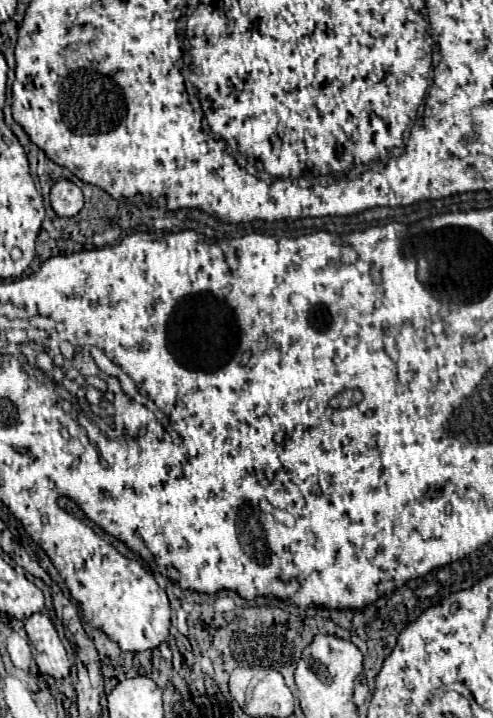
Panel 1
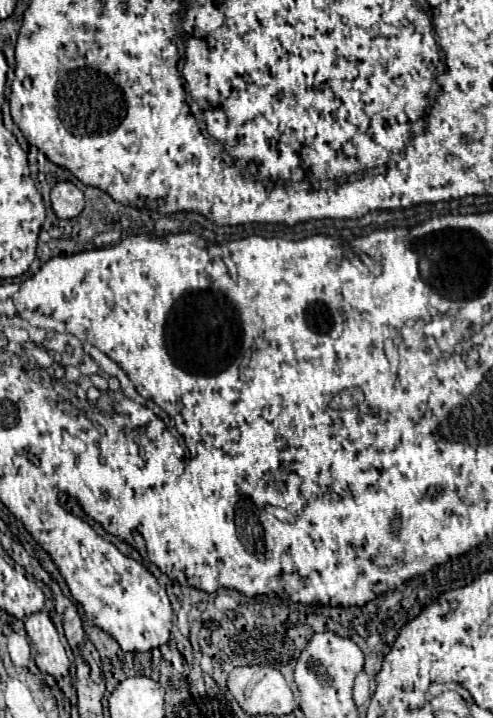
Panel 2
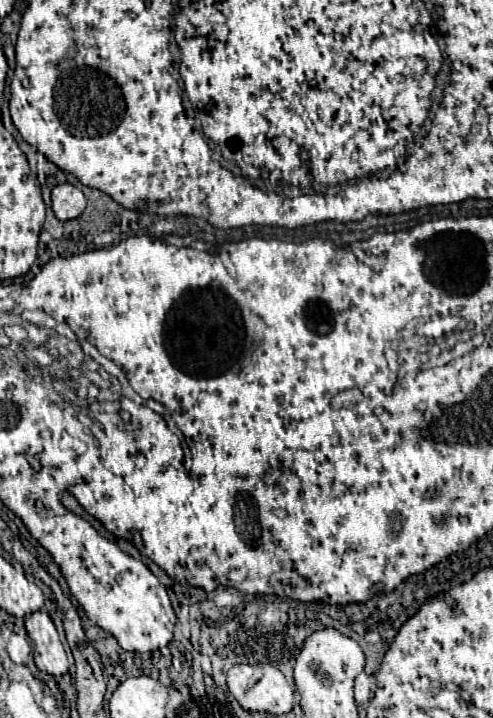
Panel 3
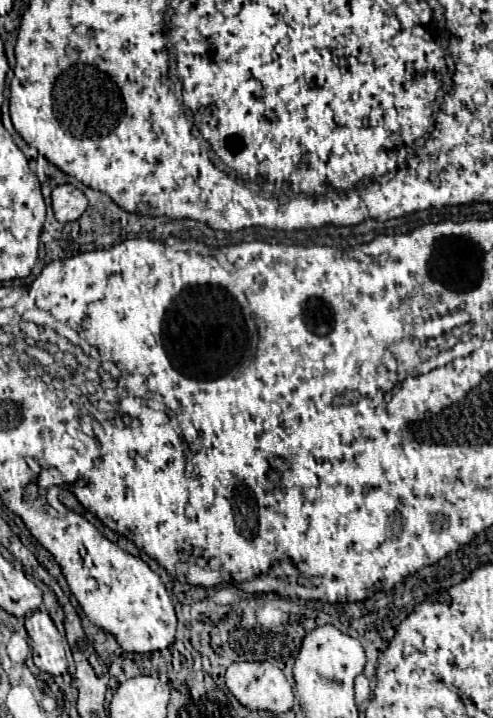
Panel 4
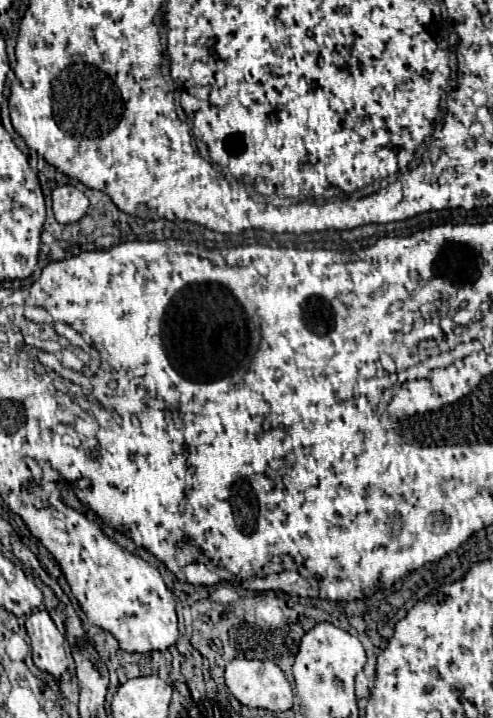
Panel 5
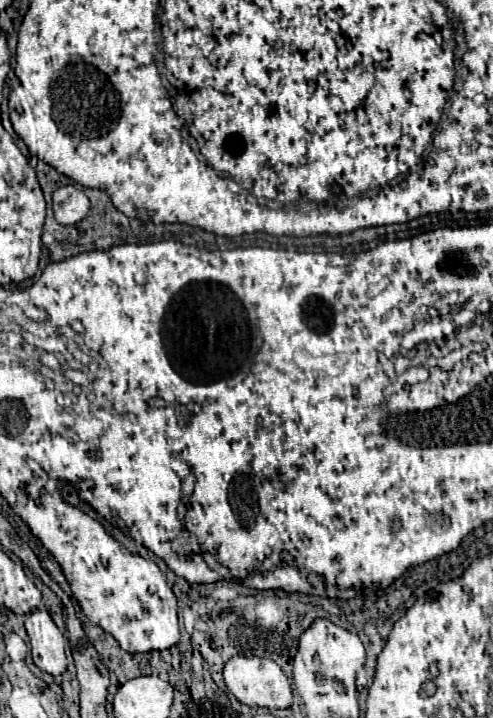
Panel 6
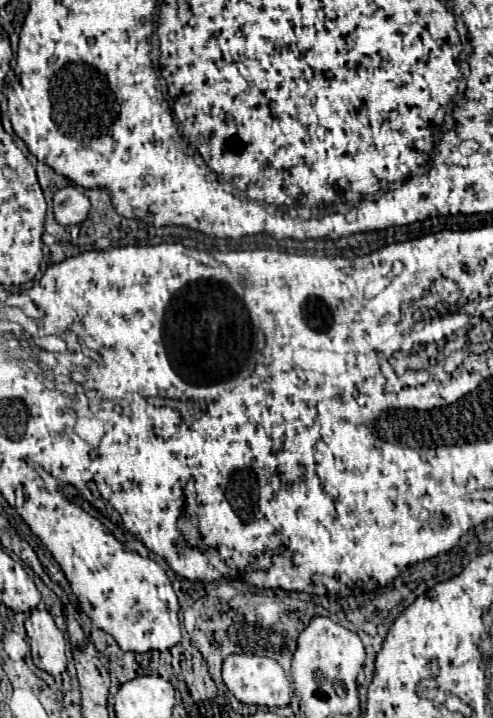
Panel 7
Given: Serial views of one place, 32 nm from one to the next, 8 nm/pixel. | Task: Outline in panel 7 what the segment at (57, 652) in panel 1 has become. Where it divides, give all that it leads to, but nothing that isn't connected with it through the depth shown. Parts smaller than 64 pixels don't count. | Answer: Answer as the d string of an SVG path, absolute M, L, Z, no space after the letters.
M32 610L32 614L26 618L24 623L30 648L32 648L32 660L34 664L56 676L66 670L66 642L64 634L54 624L48 610Z

